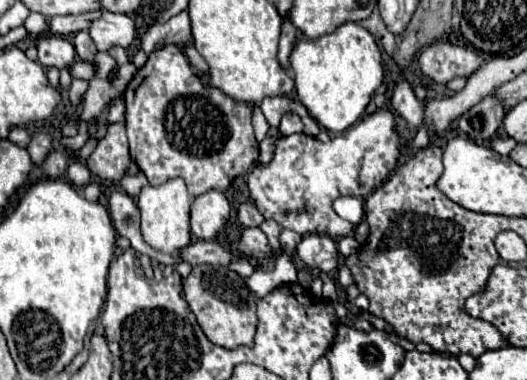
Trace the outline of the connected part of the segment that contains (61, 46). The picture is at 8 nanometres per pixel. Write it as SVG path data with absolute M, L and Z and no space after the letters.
M57 35L39 39L37 51L39 51L39 63L41 65L57 67L57 69L69 67L73 63L73 57L75 57L73 43L69 43L63 37L57 37Z

